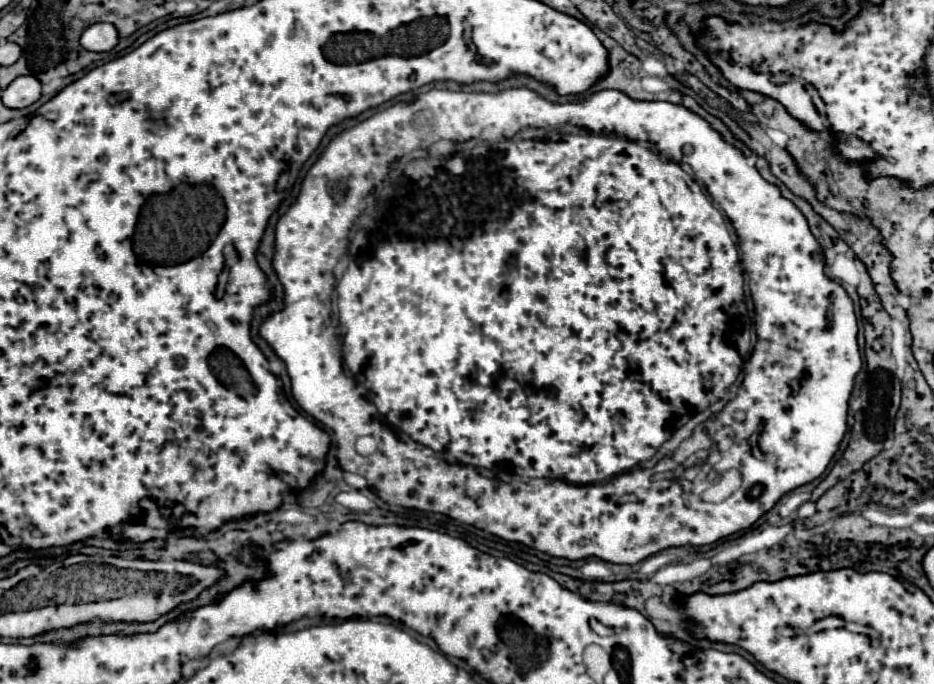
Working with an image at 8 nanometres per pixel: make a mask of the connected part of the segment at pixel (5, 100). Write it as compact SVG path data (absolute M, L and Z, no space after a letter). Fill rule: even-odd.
M16 78L6 90L2 90L2 104L6 108L26 108L40 98L42 84L36 78Z

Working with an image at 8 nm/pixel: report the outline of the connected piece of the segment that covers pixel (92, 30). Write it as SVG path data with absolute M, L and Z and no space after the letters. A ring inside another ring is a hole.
M92 24L82 32L80 44L90 52L108 52L118 44L118 32L112 24Z

